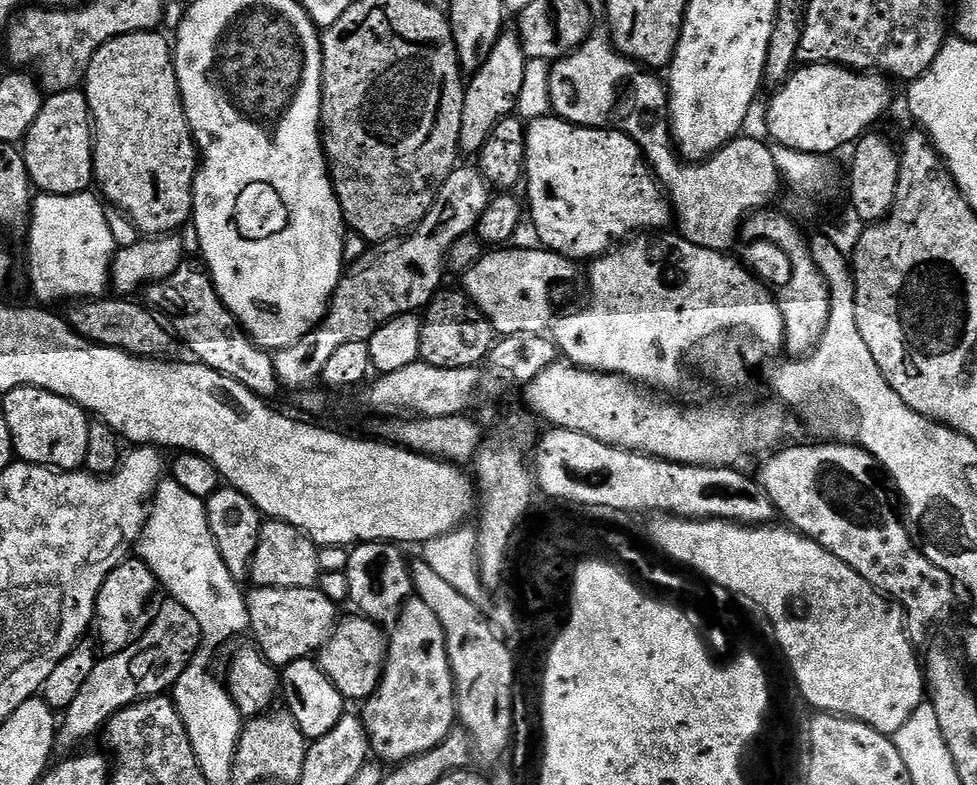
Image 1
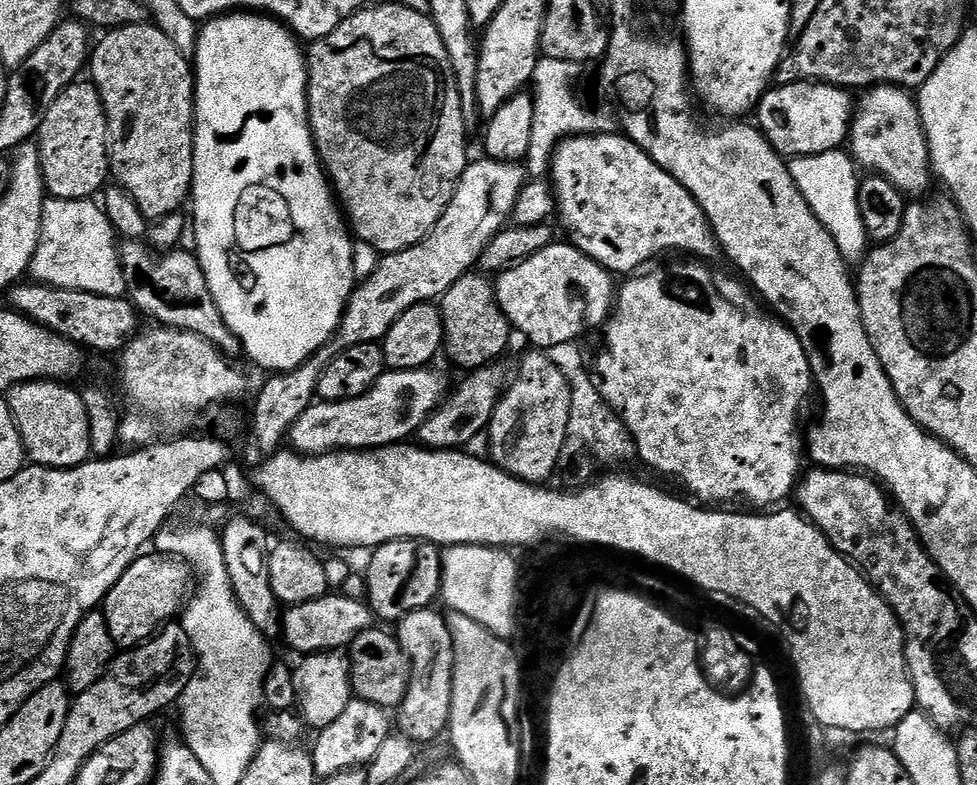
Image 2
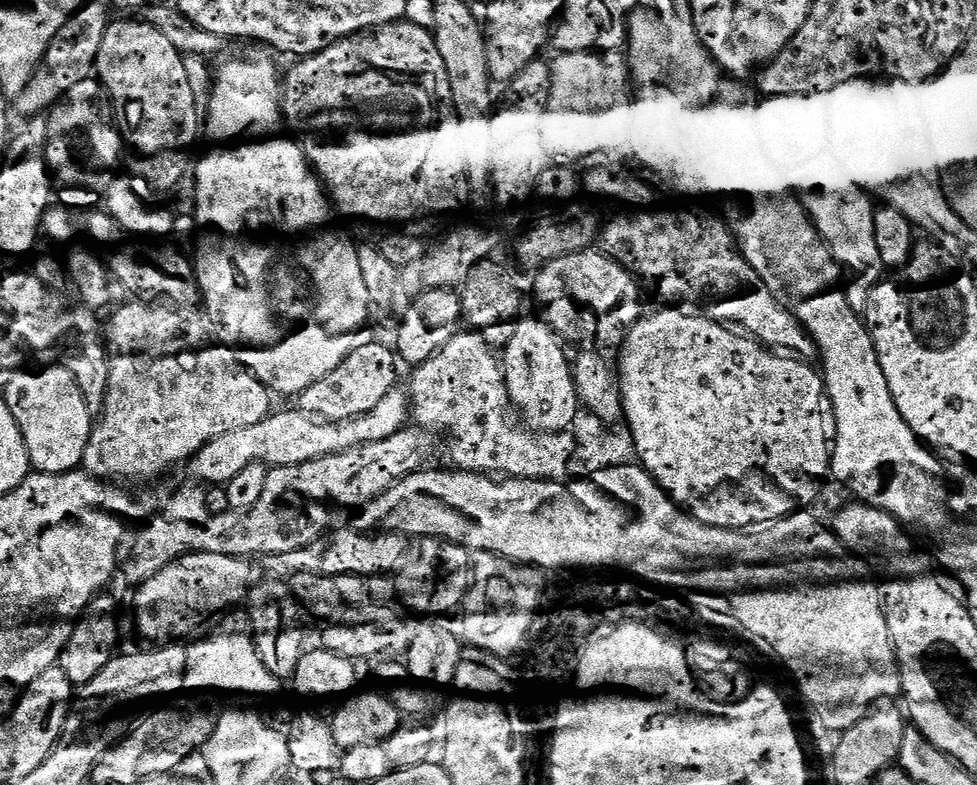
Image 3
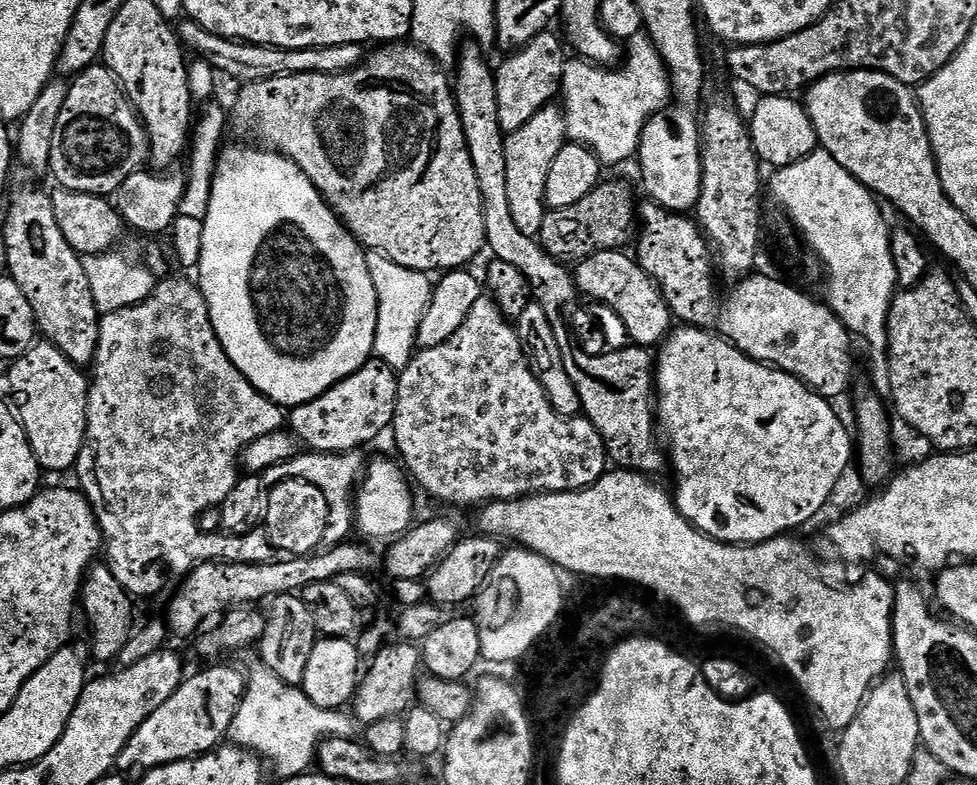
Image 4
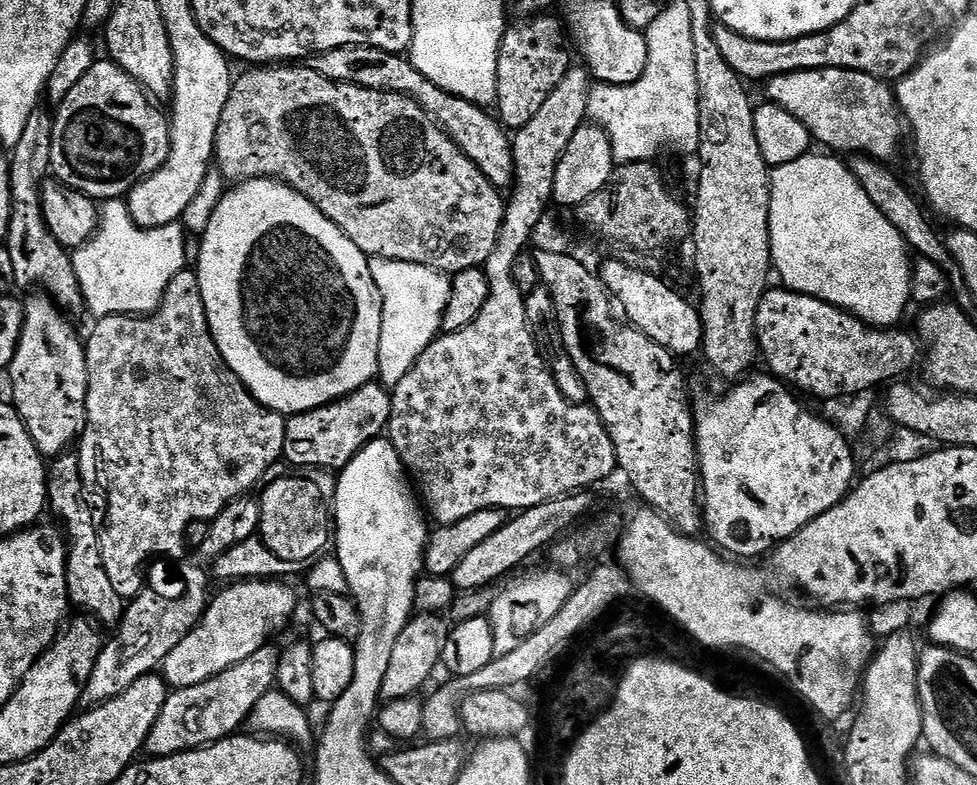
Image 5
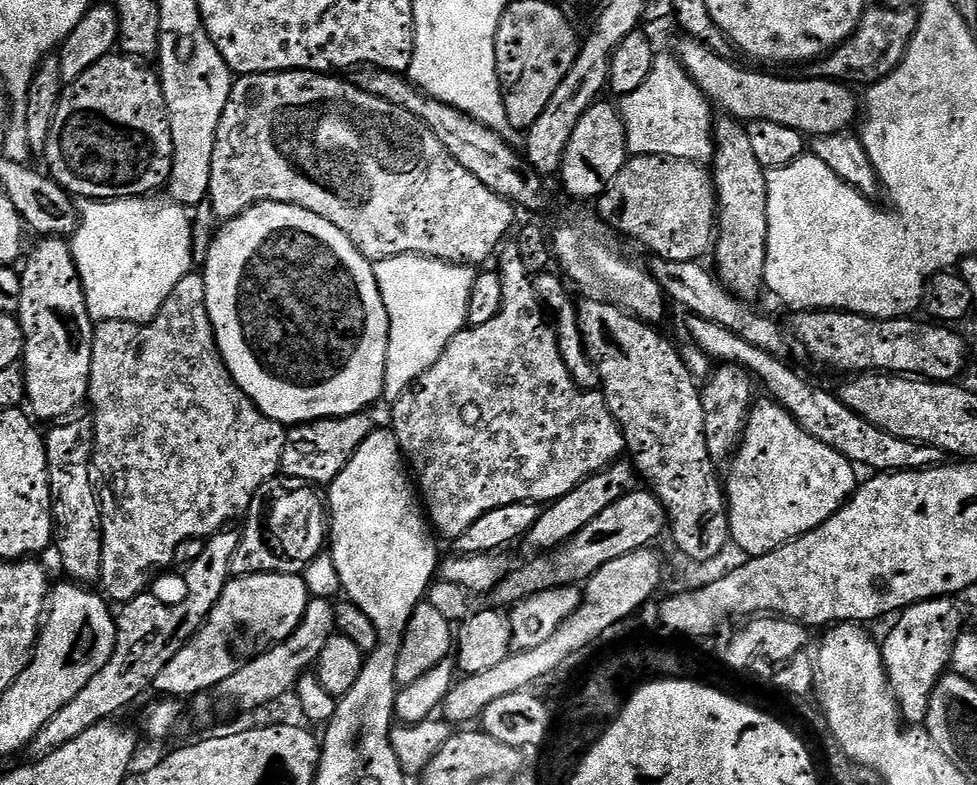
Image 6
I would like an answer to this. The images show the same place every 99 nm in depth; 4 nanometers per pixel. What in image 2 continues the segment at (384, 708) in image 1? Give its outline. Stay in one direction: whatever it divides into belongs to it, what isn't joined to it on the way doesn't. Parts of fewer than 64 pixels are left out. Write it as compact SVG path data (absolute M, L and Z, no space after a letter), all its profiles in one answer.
M435 607L419 608L403 617L402 643L408 653L408 693L399 709L398 728L413 742L443 737L448 727L452 705L452 671L454 670L454 642L448 629L445 613L435 612Z

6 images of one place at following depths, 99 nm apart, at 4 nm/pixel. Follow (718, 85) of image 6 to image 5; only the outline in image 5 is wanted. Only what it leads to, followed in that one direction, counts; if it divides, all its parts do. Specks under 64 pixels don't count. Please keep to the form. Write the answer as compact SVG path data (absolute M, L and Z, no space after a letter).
M848 68L806 69L767 81L766 88L771 103L794 114L817 145L825 144L836 152L863 154L888 162L906 133L895 91L870 74Z

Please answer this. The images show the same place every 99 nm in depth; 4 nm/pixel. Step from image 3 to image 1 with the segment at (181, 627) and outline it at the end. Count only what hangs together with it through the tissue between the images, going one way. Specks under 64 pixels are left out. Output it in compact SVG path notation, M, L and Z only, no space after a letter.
M129 558L124 561L123 564L118 565L114 571L112 571L109 576L106 578L106 582L102 582L102 590L98 594L98 598L96 599L96 615L94 617L94 633L96 632L96 636L100 639L100 644L98 643L98 648L104 656L116 656L122 650L126 650L130 647L131 644L137 643L139 641L146 625L149 623L150 620L150 612L148 616L148 603L152 600L152 595L155 594L157 588L158 592L158 581L156 579L155 574L150 570L150 566L145 564L143 560L139 558Z

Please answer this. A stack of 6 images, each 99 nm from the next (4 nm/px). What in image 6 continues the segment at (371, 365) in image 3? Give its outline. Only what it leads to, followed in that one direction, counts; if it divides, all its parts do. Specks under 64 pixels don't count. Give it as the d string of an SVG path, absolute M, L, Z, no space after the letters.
M367 411L349 416L335 416L325 420L312 420L309 424L297 424L287 429L284 437L284 453L280 459L280 472L288 475L292 482L303 482L308 486L331 485L333 480L350 462L350 458L366 442L374 430L374 423Z

